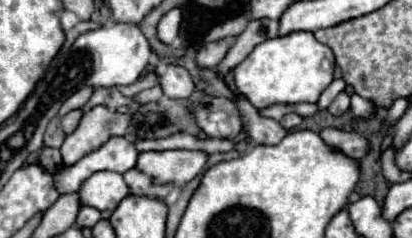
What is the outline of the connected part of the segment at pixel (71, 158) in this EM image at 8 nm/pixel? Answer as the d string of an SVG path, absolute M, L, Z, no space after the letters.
M94 106L88 110L78 128L66 136L60 152L62 162L68 166L76 164L84 154L96 150L112 136L124 136L132 128L132 118L128 114L120 114L106 106Z

